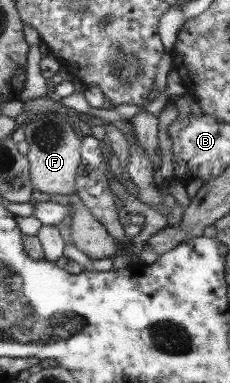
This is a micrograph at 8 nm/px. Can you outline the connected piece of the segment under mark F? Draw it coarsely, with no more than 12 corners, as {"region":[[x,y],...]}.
{"region":[[55,109],[24,123],[33,190],[70,194],[81,144]]}

